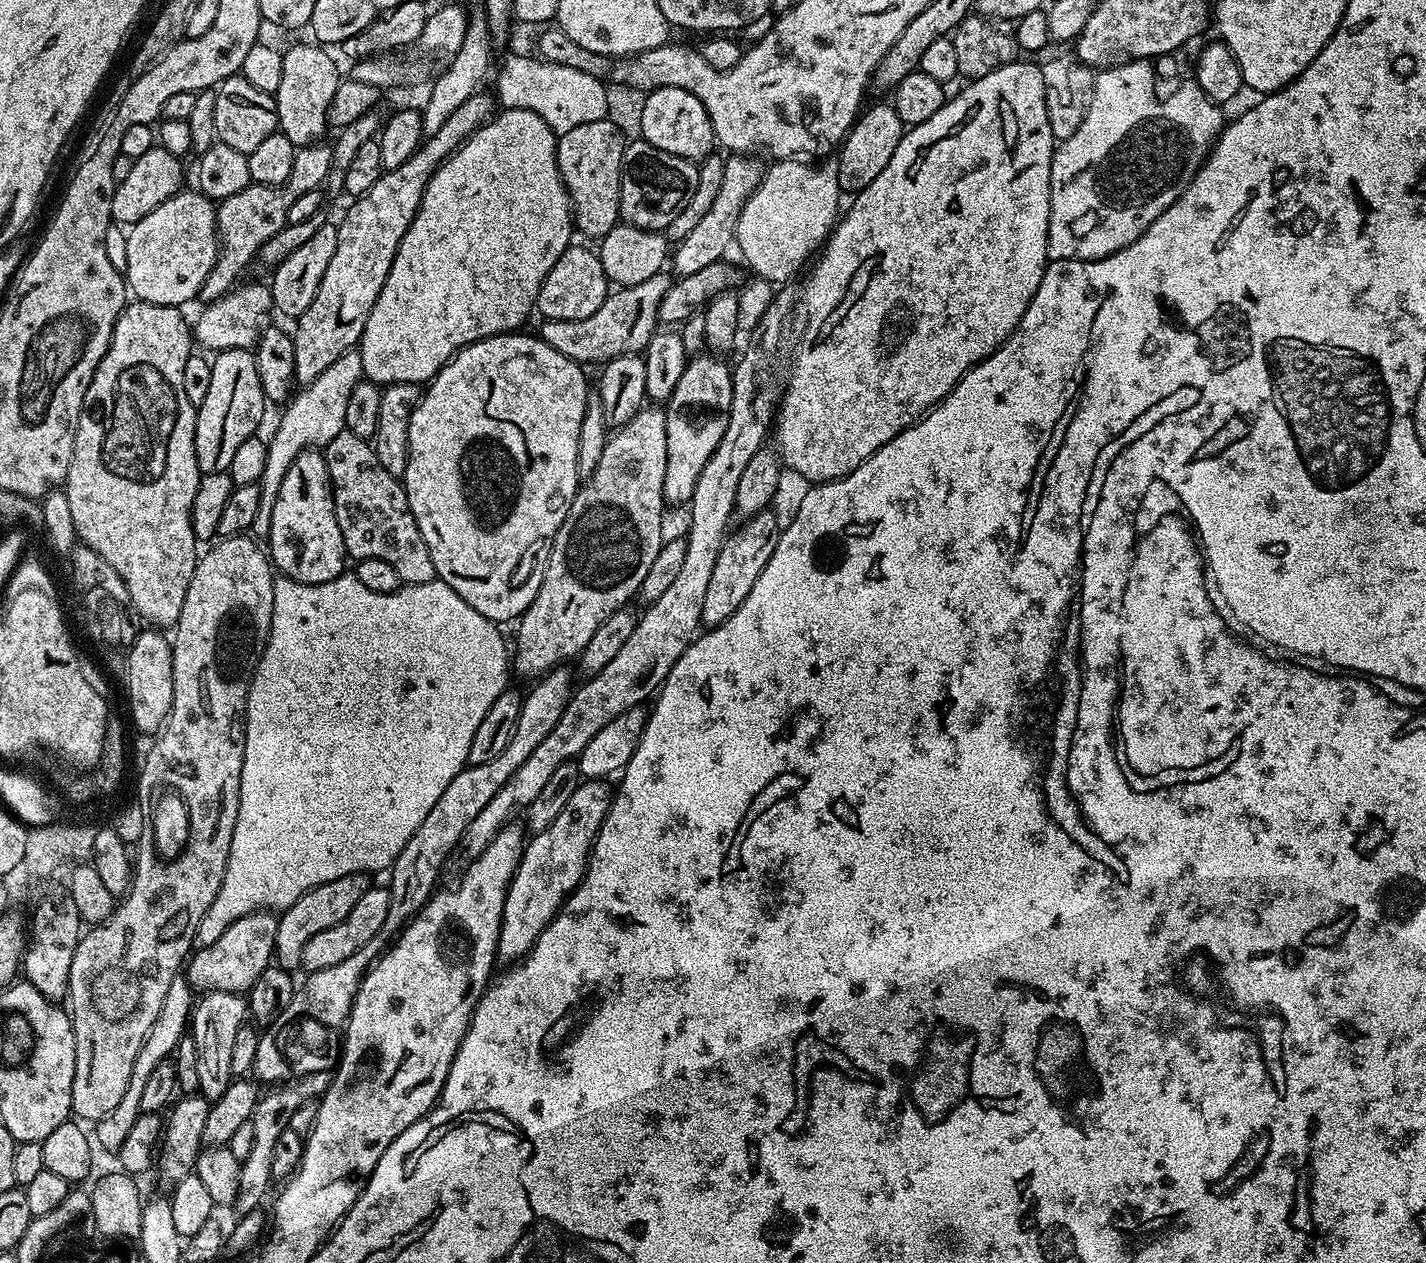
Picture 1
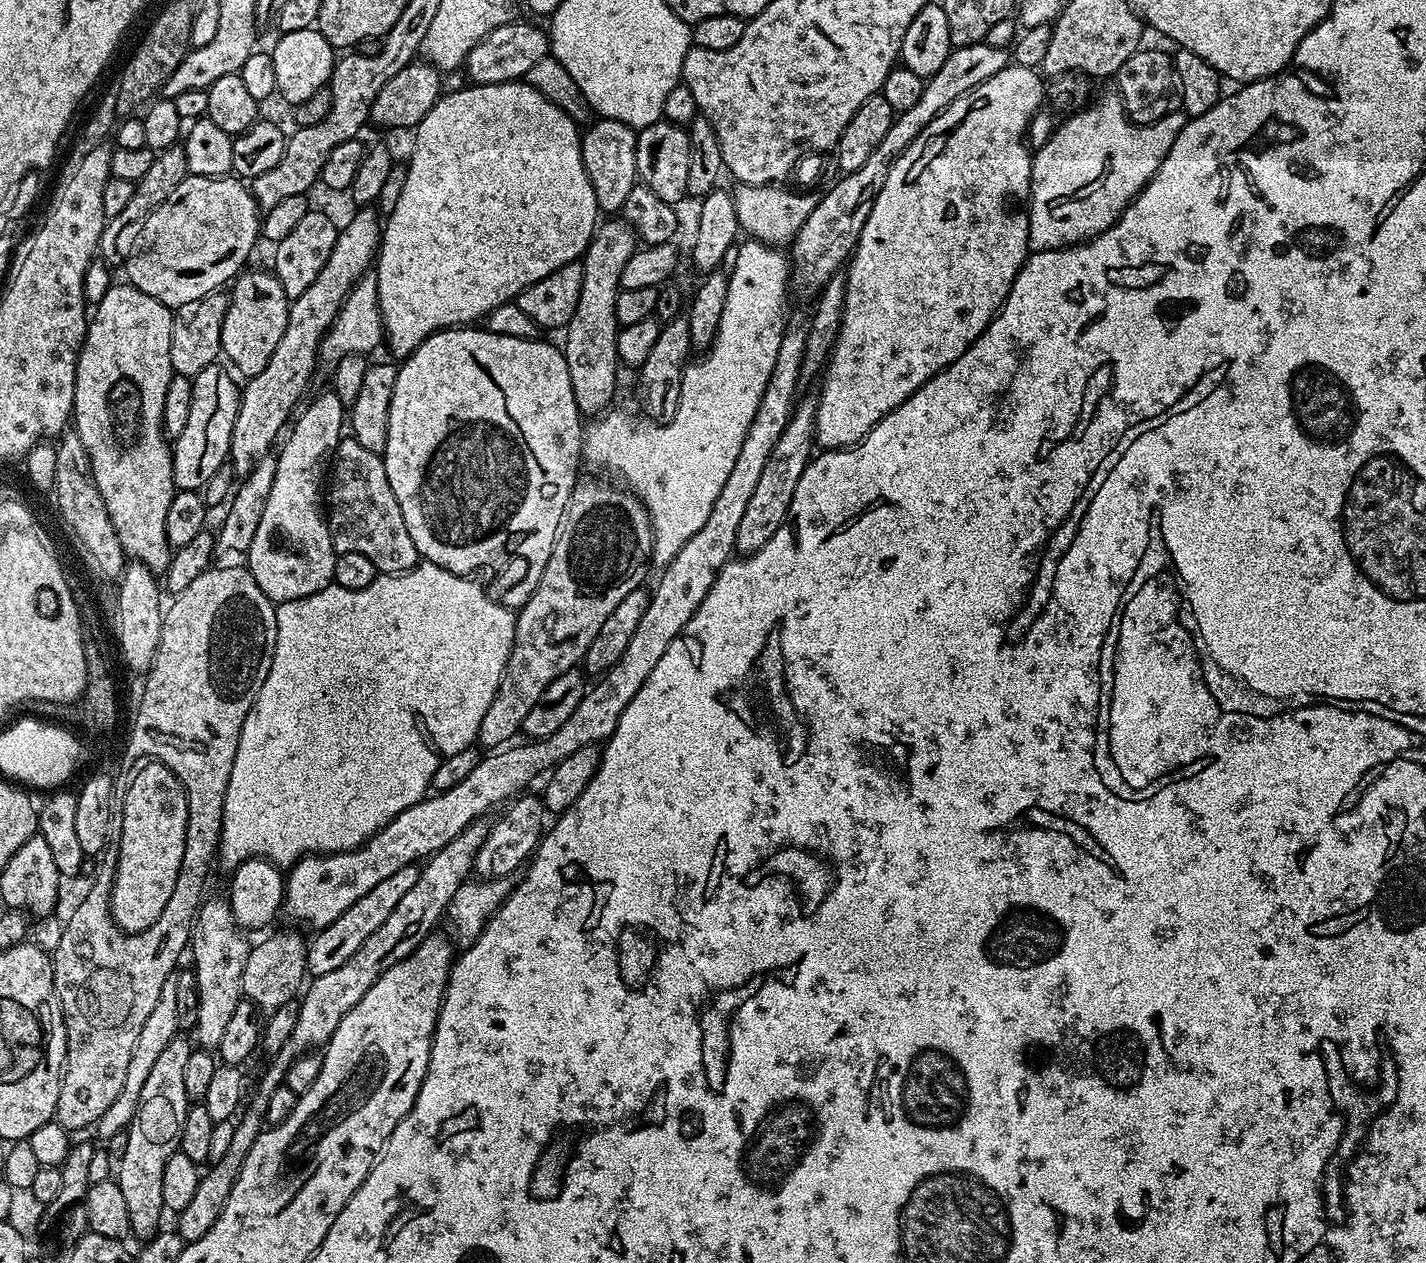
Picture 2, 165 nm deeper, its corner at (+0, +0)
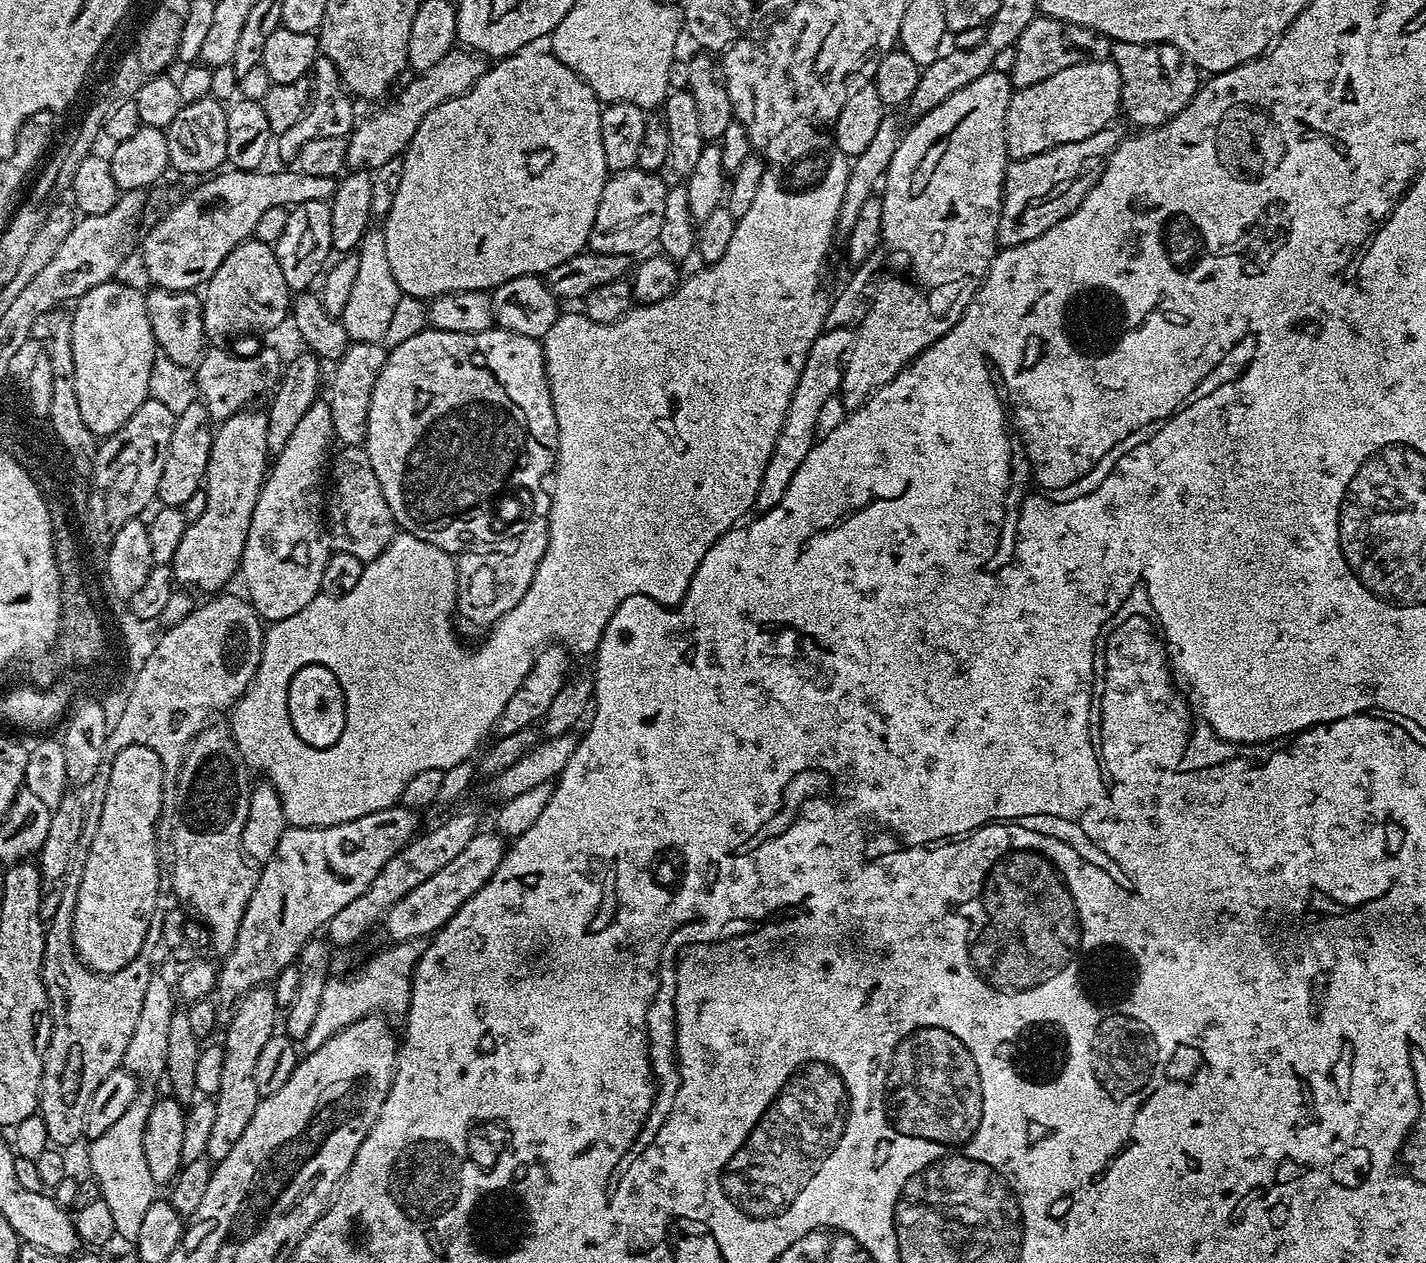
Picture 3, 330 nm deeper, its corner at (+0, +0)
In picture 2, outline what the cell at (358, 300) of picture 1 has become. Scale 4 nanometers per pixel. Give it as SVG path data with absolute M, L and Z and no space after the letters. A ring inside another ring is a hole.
M361 207L354 214L350 226L337 231L334 250L330 250L330 258L326 258L322 274L318 274L318 278L310 282L310 290L306 290L306 294L295 297L289 303L286 334L282 334L274 354L270 354L266 370L251 377L243 385L240 393L238 418L234 418L234 434L230 438L228 451L232 471L237 477L248 476L258 465L258 460L273 451L286 425L293 419L297 411L296 403L299 402L300 395L307 390L308 383L312 380L312 371L317 371L320 344L335 322L336 315L340 313L340 307L343 306L344 299L350 294L352 287L364 276L369 275L380 250L381 235L381 217L371 207Z

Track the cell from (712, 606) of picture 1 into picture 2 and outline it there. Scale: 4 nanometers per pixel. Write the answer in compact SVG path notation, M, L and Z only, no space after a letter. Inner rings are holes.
M815 395L808 396L797 403L792 419L782 430L778 442L774 442L774 450L770 450L770 459L762 469L762 474L758 477L758 486L754 489L754 494L750 497L749 504L742 514L742 523L738 526L738 538L736 539L736 552L740 554L751 554L758 551L788 519L790 502L794 498L794 486L798 486L798 478L806 470L810 453L814 448L814 429L816 426L816 406L818 400Z

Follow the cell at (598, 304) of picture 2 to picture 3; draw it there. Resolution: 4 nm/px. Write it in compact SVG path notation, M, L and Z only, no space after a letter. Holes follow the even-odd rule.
M638 167L611 173L606 186L602 186L602 198L598 202L598 214L594 214L594 226L590 230L587 247L598 254L622 254L629 258L635 257L635 252L643 253L648 250L643 248L648 248L651 244L653 247L660 238L662 218L666 211L666 194L669 189L662 177L663 175Z

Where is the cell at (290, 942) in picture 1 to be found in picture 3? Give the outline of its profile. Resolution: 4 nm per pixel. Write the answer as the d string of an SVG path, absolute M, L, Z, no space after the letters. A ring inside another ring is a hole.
M271 987L251 988L231 1009L232 1021L224 1032L224 1061L222 1062L222 1082L215 1094L216 1113L214 1126L210 1130L210 1146L208 1160L218 1162L234 1150L234 1142L242 1138L250 1118L254 1118L254 1110L260 1105L261 1097L258 1086L254 1086L254 1066L258 1063L259 1054L266 1047L266 1042L278 1028L278 1009Z

